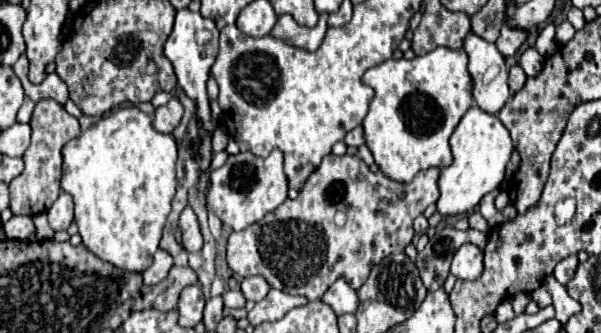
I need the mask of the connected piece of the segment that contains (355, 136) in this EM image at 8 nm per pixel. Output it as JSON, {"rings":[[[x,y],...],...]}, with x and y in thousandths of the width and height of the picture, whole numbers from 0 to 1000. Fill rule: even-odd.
{"rings":[[[594,378],[591,390],[584,390],[584,396],[577,396],[577,408],[571,414],[571,426],[577,432],[577,438],[601,438],[601,432],[607,432],[607,420],[604,420],[604,384],[601,378]]]}

